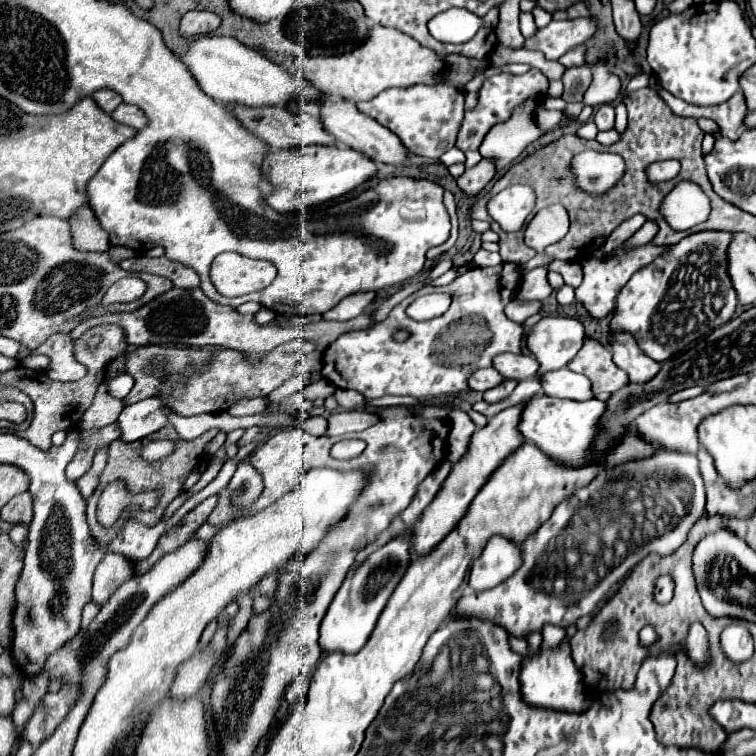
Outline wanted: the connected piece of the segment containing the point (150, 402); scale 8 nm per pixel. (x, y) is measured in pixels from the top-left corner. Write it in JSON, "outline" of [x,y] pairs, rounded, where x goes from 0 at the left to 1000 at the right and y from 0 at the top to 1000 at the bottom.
{"outline":[[[206,524],[167,537],[156,553],[161,566],[159,579],[164,585],[177,585],[198,577],[222,561],[222,548],[225,537]]]}

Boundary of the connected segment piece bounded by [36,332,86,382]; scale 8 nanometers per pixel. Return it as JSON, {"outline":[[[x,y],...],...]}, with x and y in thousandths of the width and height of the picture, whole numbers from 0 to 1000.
{"outline":[[[69,442],[50,463],[50,468],[66,471],[66,484],[63,484],[63,497],[71,503],[106,503],[114,495],[114,484],[103,481],[98,476],[98,455],[90,442]]]}

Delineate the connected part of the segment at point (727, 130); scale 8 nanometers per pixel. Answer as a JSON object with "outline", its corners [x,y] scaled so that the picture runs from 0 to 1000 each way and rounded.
{"outline":[[[873,116],[873,124],[870,124],[881,138],[884,143],[902,155],[917,156],[939,156],[944,159],[950,167],[952,167],[952,175],[955,180],[966,183],[966,185],[974,185],[976,177],[979,177],[979,169],[981,169],[981,161],[984,161],[984,153],[987,153],[987,135],[984,135],[984,124],[981,122],[974,122],[963,135],[955,135],[955,138],[947,138],[947,140],[918,140],[918,138],[910,138],[889,124],[884,124],[878,116]]]}

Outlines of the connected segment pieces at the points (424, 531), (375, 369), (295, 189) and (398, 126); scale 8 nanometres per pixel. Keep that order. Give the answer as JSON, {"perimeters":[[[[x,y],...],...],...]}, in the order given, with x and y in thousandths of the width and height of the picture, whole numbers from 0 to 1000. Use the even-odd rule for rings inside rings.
{"perimeters":[[[[688,532],[683,537],[675,537],[664,545],[659,545],[653,553],[646,556],[646,561],[640,566],[635,566],[635,569],[630,569],[630,574],[624,574],[619,598],[614,601],[614,606],[606,614],[598,616],[598,624],[587,635],[585,648],[577,656],[577,664],[571,664],[571,669],[566,669],[566,675],[561,675],[556,690],[548,696],[548,728],[550,730],[571,728],[571,722],[577,722],[577,717],[587,714],[593,701],[598,701],[598,696],[603,696],[603,690],[608,690],[608,685],[616,680],[622,664],[630,659],[630,653],[646,635],[646,627],[651,627],[667,611],[667,606],[672,606],[677,601],[677,595],[685,595],[688,587],[693,587],[693,577],[685,569],[693,534],[696,532]]],[[[664,347],[653,354],[622,354],[616,362],[606,365],[598,376],[579,381],[579,386],[595,386],[598,389],[598,402],[595,402],[593,413],[587,413],[579,421],[563,423],[563,426],[550,426],[550,423],[540,421],[537,407],[550,394],[550,389],[545,389],[537,397],[532,397],[516,413],[516,418],[508,426],[503,426],[497,431],[489,431],[484,437],[458,439],[442,455],[437,455],[434,463],[429,466],[426,495],[444,513],[466,513],[466,516],[474,516],[476,521],[481,521],[484,526],[503,526],[503,524],[519,521],[519,524],[545,524],[550,529],[571,529],[571,526],[579,526],[579,524],[595,524],[595,521],[614,519],[614,516],[619,516],[619,500],[632,487],[651,484],[651,474],[656,468],[667,468],[667,466],[688,468],[690,466],[690,450],[693,450],[693,442],[696,442],[693,429],[677,426],[667,415],[667,405],[672,399],[677,399],[685,378],[688,378],[688,370],[690,370],[688,352],[677,349],[677,347]],[[622,423],[632,423],[638,429],[635,439],[624,439],[624,434],[619,429]],[[526,437],[540,437],[542,447],[537,447],[534,452],[524,452],[521,442]],[[582,447],[585,447],[585,474],[577,474],[577,460],[582,455]],[[630,460],[635,460],[638,468],[630,476],[622,476],[624,468],[630,466]]],[[[397,193],[392,198],[362,198],[349,220],[354,222],[354,238],[365,246],[365,254],[354,262],[354,270],[365,280],[402,280],[410,274],[444,265],[468,254],[474,246],[500,230],[497,217],[481,204],[458,193]]],[[[598,114],[519,116],[487,135],[471,135],[471,143],[521,172],[545,204],[582,212],[582,206],[603,190],[603,172],[608,172],[608,156],[614,156],[614,122]]]]}

